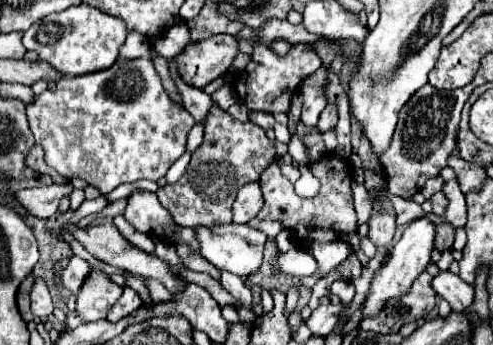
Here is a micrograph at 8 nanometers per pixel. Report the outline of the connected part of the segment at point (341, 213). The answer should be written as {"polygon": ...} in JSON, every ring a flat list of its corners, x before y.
{"polygon":[[328,151,322,155,320,161,310,165,310,171,316,177,324,177,322,191,314,199,302,199,296,195,294,185,278,171,278,165,272,163,260,177,260,187,264,193,264,207,256,215,256,219,270,219,278,221,284,229,294,231,298,241,306,241,300,245,310,245,314,241,318,243,330,243,338,239,346,239,350,233,358,233,358,217,354,209,352,199,352,165,348,167,348,161,334,151]]}

